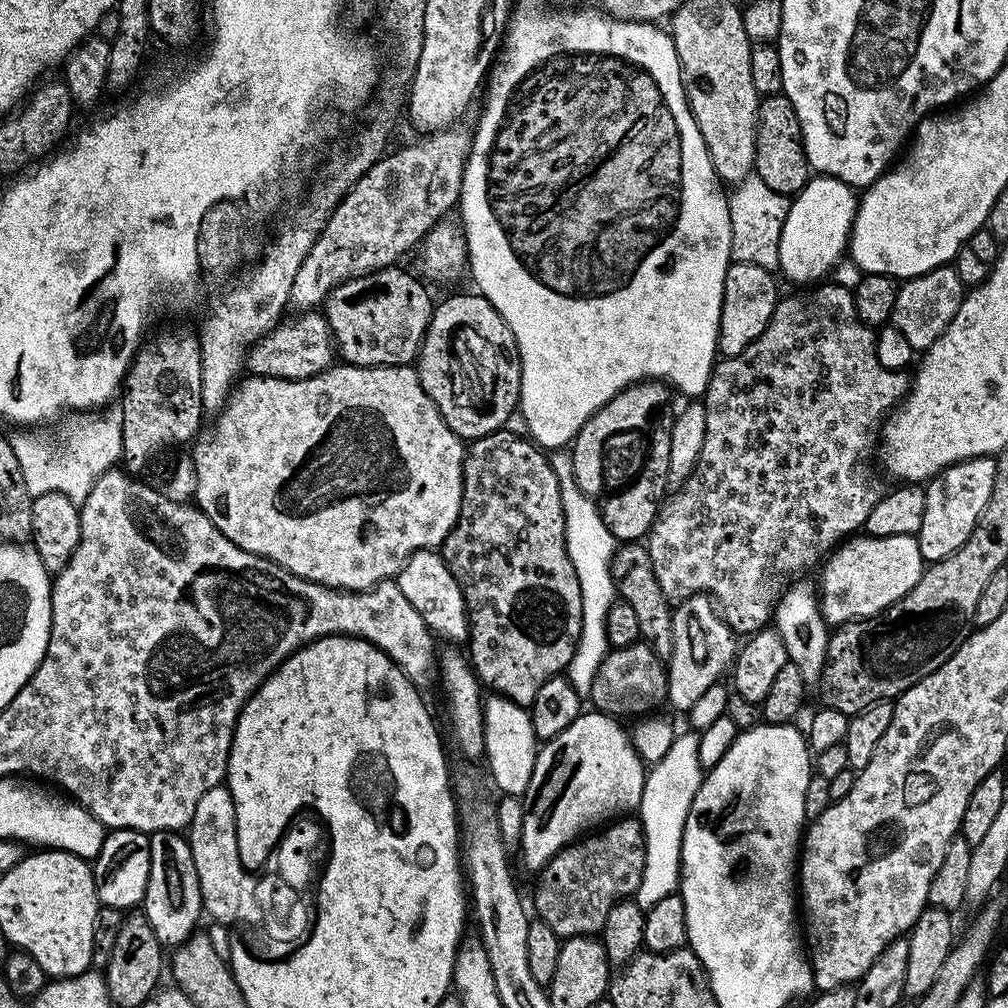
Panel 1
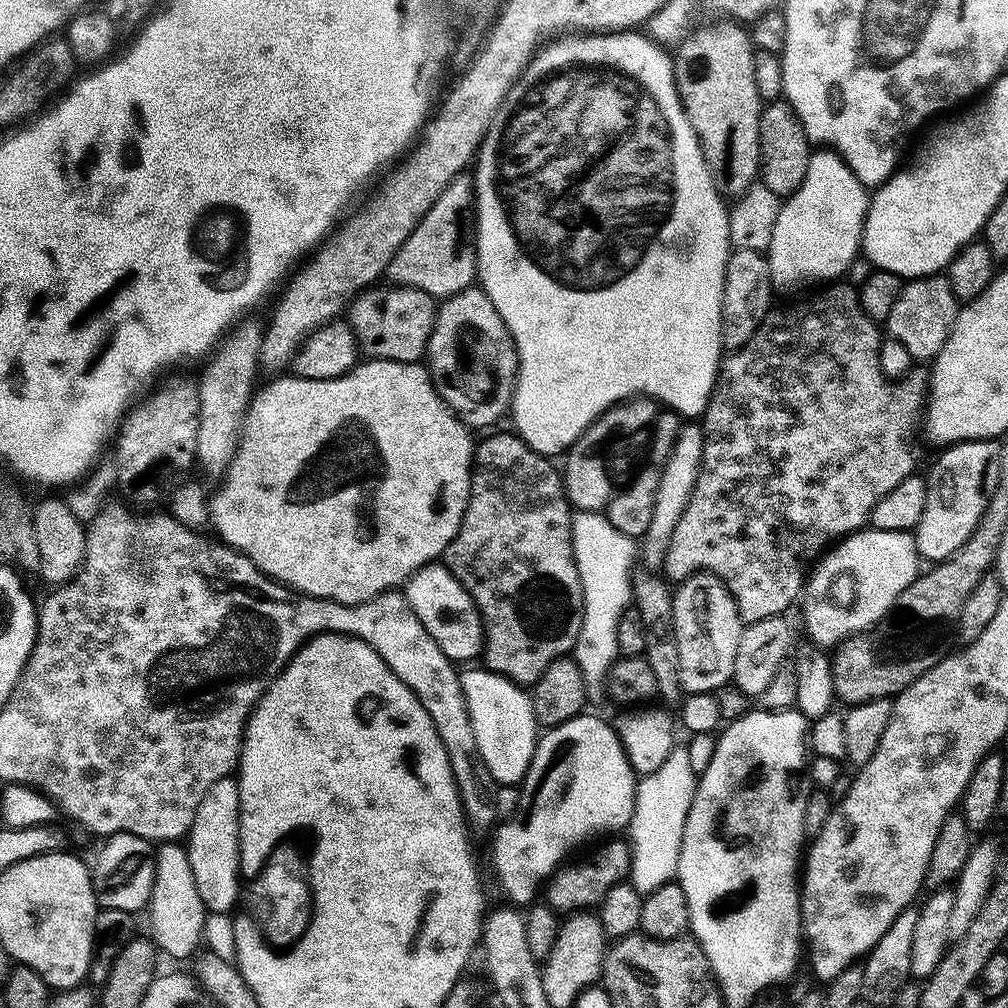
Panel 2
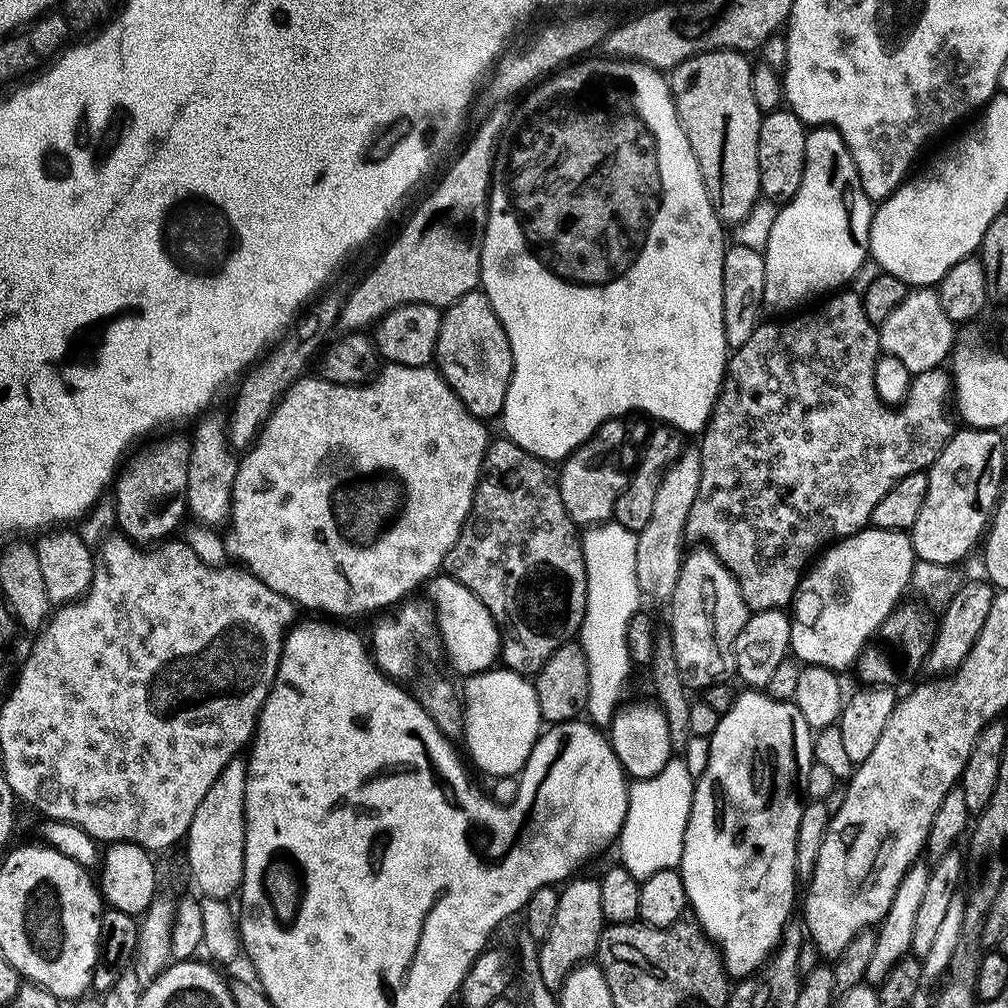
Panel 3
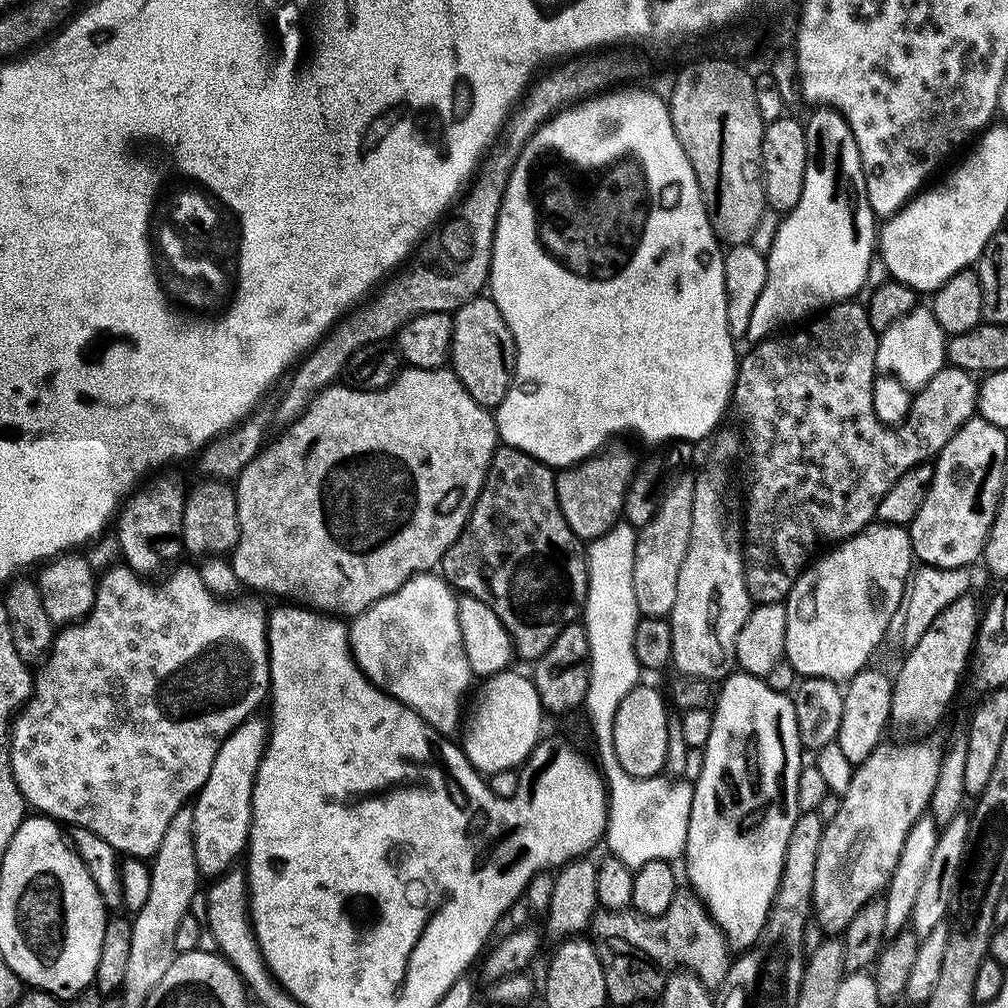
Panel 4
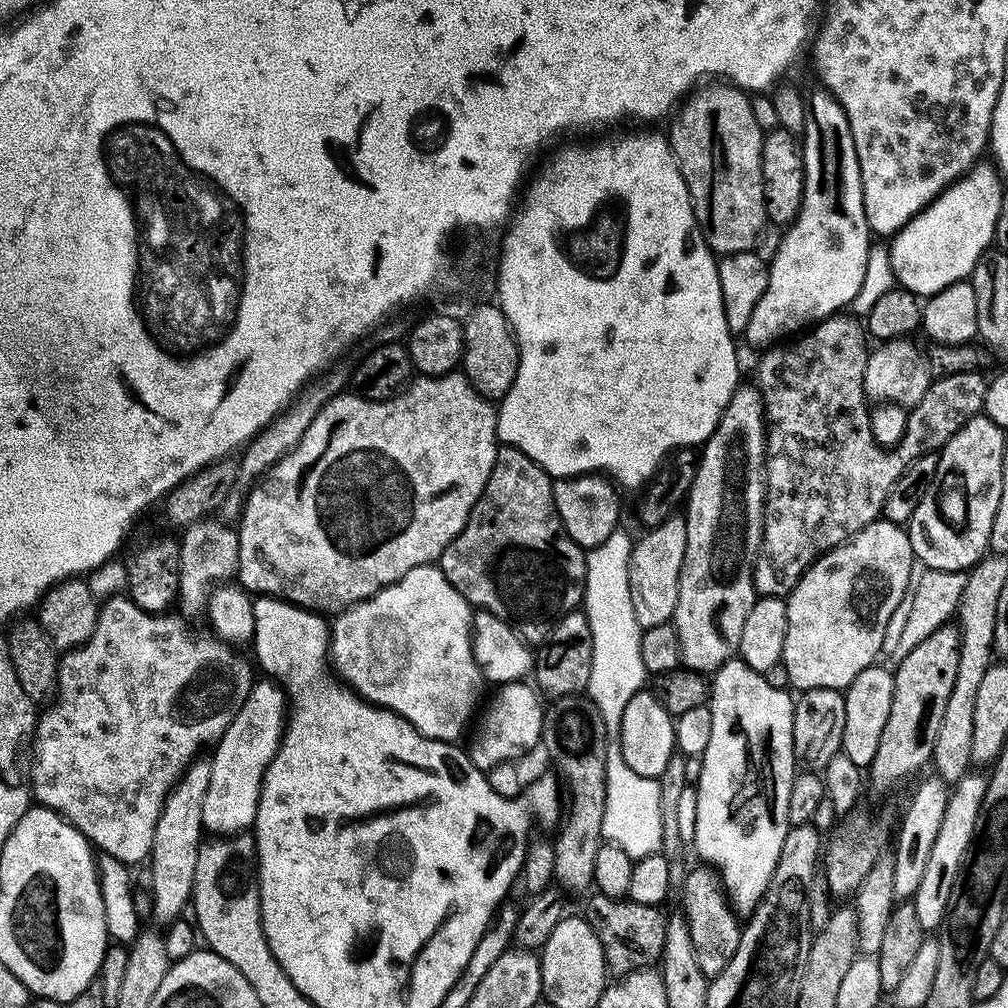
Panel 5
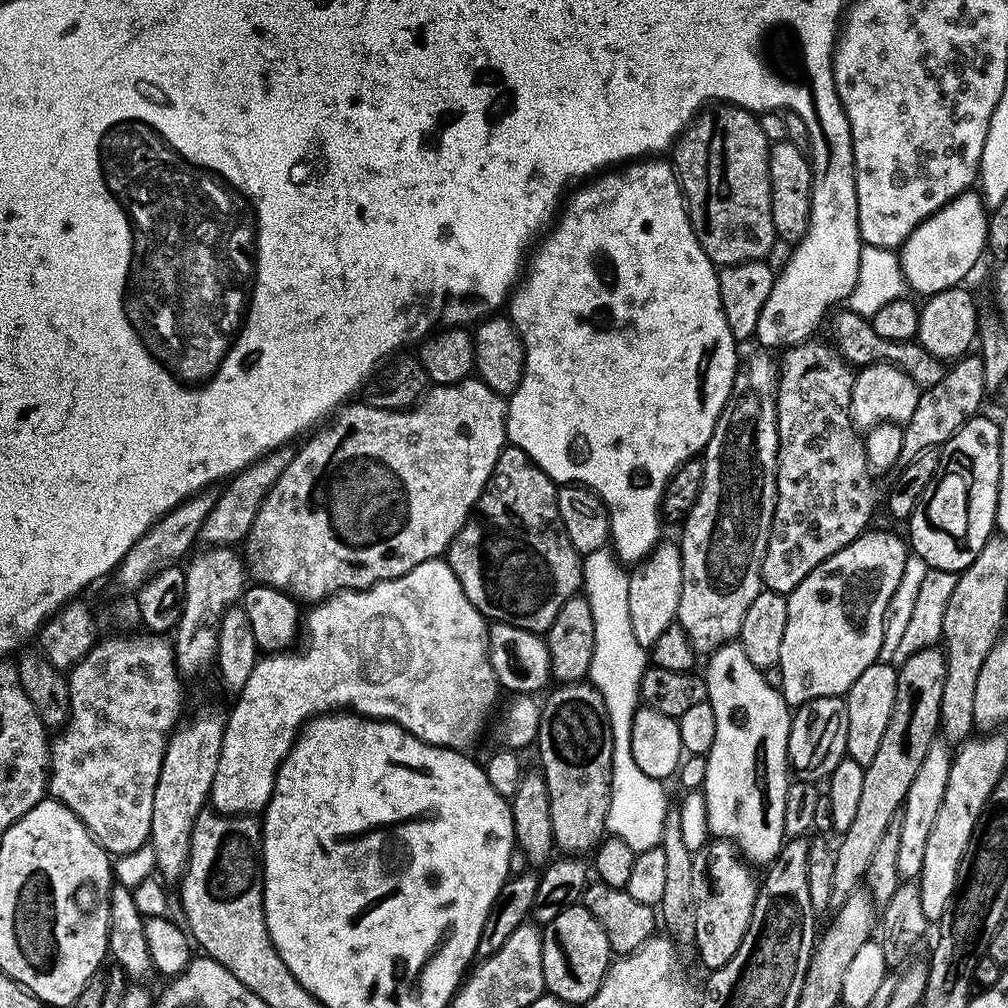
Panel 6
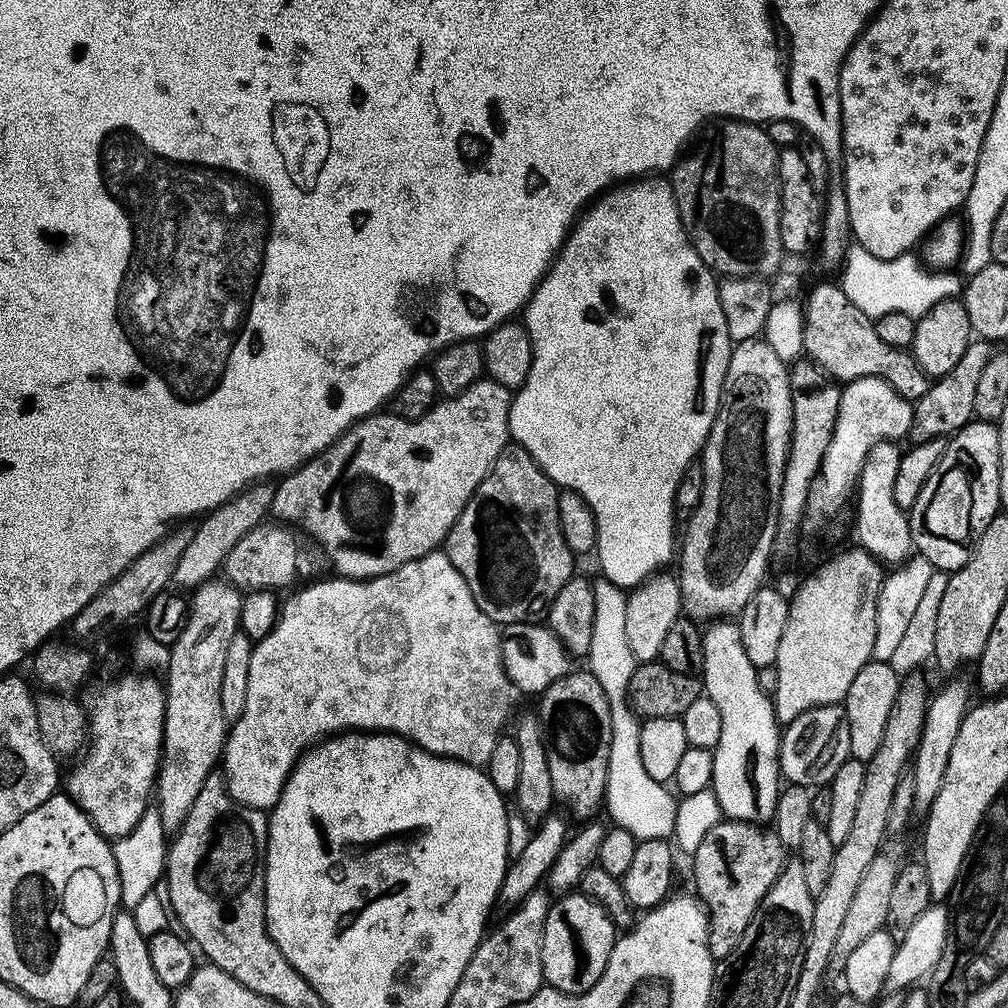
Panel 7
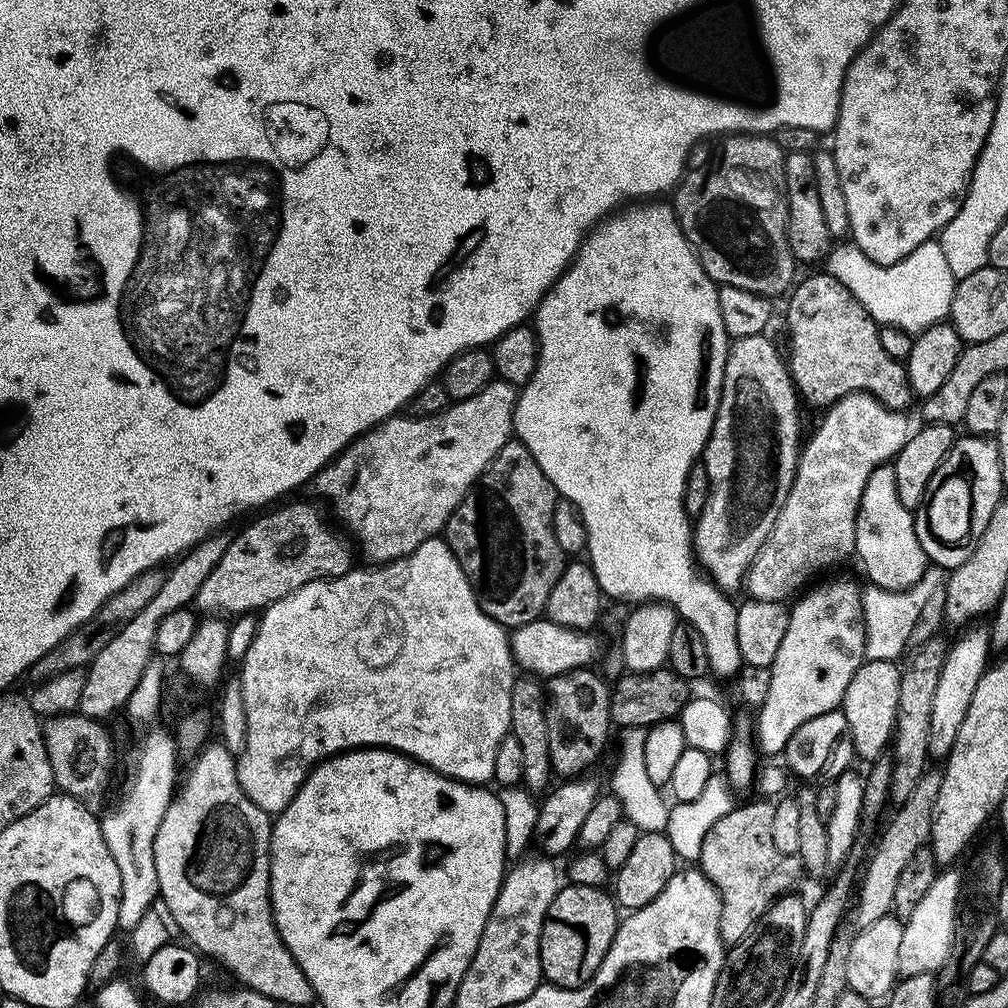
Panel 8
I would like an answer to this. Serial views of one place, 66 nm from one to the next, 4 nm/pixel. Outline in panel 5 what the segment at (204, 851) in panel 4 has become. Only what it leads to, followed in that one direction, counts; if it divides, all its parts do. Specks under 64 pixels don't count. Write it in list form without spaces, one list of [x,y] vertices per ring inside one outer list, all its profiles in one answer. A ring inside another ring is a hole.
[[[271,678],[257,679],[252,685],[250,694],[246,698],[246,702],[242,702],[242,708],[238,710],[238,714],[234,718],[234,722],[230,722],[230,726],[226,726],[226,730],[222,734],[222,738],[217,740],[214,745],[216,753],[210,756],[212,769],[210,770],[210,786],[206,786],[206,798],[202,798],[202,822],[205,829],[212,834],[235,834],[251,829],[256,822],[256,811],[258,810],[258,802],[260,801],[260,791],[262,790],[262,782],[266,770],[270,766],[270,762],[274,758],[274,754],[280,749],[280,740],[284,736],[284,726],[286,723],[286,693],[275,680]]]

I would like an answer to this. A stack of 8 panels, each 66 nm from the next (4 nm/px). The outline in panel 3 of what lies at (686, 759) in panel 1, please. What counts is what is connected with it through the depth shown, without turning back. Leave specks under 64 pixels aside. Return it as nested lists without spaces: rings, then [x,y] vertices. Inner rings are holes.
[[[672,758],[658,775],[633,781],[629,785],[626,822],[623,823],[623,830],[618,837],[618,848],[620,844],[621,865],[630,870],[636,880],[642,882],[658,870],[676,868],[679,865],[684,849],[684,831],[692,809],[693,787],[694,777],[686,770],[683,759],[680,758]]]

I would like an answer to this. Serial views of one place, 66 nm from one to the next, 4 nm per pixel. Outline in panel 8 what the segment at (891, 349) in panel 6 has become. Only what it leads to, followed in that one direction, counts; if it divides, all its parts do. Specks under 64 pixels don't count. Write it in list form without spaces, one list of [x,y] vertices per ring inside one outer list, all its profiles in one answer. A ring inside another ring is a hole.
[[[820,270],[817,276],[808,276],[802,280],[791,289],[787,297],[789,300],[786,363],[799,399],[805,405],[813,404],[814,407],[820,408],[819,410],[824,410],[852,392],[867,392],[888,408],[907,409],[907,404],[913,403],[914,400],[908,381],[908,369],[901,361],[890,358],[886,350],[882,350],[880,328],[871,314],[859,304],[858,298],[838,278],[829,276],[824,270]]]

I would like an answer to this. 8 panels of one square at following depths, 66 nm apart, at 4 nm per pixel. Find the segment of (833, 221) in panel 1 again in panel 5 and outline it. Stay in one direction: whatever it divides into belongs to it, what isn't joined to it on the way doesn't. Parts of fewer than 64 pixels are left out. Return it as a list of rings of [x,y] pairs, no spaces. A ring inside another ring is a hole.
[[[819,91],[812,97],[807,97],[808,113],[802,133],[806,141],[806,199],[802,202],[796,219],[783,233],[778,254],[768,265],[766,294],[762,294],[758,306],[754,306],[754,314],[750,314],[750,326],[746,326],[742,334],[743,339],[748,339],[759,350],[767,349],[827,316],[835,316],[841,310],[847,309],[861,290],[863,275],[866,274],[870,233],[862,198],[858,154],[854,150],[850,122],[839,102],[828,91]]]

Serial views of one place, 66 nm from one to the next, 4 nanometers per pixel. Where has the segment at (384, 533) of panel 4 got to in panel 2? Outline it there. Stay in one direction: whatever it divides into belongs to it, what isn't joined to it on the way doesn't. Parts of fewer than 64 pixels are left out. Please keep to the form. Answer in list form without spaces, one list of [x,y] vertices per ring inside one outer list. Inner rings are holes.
[[[368,358],[363,362],[357,363],[356,367],[344,376],[330,378],[329,380],[307,380],[295,374],[280,374],[275,378],[269,379],[272,381],[270,381],[264,389],[261,390],[260,388],[259,391],[252,396],[251,404],[248,405],[247,413],[243,420],[243,427],[240,429],[239,444],[236,448],[236,453],[233,454],[233,460],[219,481],[218,485],[220,485],[220,489],[214,494],[212,492],[210,499],[207,501],[208,510],[211,512],[211,527],[216,527],[216,532],[220,535],[217,537],[219,537],[223,543],[227,544],[228,547],[235,548],[236,551],[242,553],[244,556],[249,556],[261,572],[265,572],[268,576],[271,576],[273,580],[283,584],[285,588],[290,588],[293,592],[303,592],[306,596],[317,596],[319,600],[333,600],[334,602],[342,602],[343,604],[361,604],[383,592],[399,589],[401,585],[407,581],[409,576],[416,573],[416,569],[431,564],[437,558],[443,557],[444,551],[448,548],[449,542],[454,538],[458,526],[462,522],[464,511],[468,505],[468,495],[470,494],[470,486],[472,485],[474,439],[472,440],[473,433],[470,431],[468,425],[465,424],[459,415],[449,408],[448,403],[441,398],[440,389],[434,383],[434,376],[432,380],[432,376],[427,370],[429,371],[429,369],[420,362],[407,364],[406,362]]]

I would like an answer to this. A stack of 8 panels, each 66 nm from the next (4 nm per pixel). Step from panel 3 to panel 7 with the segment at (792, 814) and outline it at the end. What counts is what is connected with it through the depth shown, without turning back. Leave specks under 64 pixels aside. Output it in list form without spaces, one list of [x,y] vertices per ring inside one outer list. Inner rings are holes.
[[[720,618],[703,629],[706,695],[718,706],[722,734],[713,756],[710,791],[715,794],[721,813],[730,820],[745,820],[764,826],[776,812],[782,787],[782,725],[776,719],[774,700],[759,688],[757,668],[746,658],[739,623]]]

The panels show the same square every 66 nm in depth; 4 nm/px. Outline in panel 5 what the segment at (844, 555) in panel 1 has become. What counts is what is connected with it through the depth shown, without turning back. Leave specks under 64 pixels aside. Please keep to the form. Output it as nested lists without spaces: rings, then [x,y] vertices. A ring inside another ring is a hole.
[[[881,518],[875,520],[873,524],[867,524],[862,531],[855,532],[836,548],[831,548],[825,552],[806,569],[804,577],[798,582],[798,586],[794,586],[794,590],[786,597],[788,605],[786,606],[786,642],[784,643],[783,662],[790,676],[790,684],[793,689],[800,692],[809,692],[819,688],[843,690],[850,686],[850,682],[854,682],[854,678],[858,678],[858,674],[862,674],[862,670],[866,670],[872,664],[877,663],[883,646],[883,635],[886,632],[887,623],[890,622],[890,614],[894,614],[894,610],[898,610],[898,602],[902,602],[902,598],[909,595],[910,585],[914,580],[912,564],[914,565],[914,557],[907,531],[901,525],[891,524],[890,521]]]

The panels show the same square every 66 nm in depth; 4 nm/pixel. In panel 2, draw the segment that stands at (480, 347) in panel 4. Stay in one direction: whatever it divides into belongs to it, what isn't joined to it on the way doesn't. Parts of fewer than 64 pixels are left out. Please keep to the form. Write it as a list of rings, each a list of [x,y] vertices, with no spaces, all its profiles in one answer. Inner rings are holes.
[[[473,286],[471,288],[463,288],[459,294],[456,296],[447,297],[437,307],[436,309],[436,321],[434,322],[434,326],[432,327],[432,339],[430,344],[430,351],[427,353],[426,360],[429,365],[436,364],[441,360],[442,363],[448,364],[444,368],[444,372],[448,376],[439,377],[438,387],[440,389],[441,398],[448,403],[449,408],[452,409],[453,412],[457,413],[461,420],[464,421],[465,424],[468,425],[469,429],[477,430],[476,428],[488,428],[491,429],[493,426],[491,424],[496,424],[500,419],[505,419],[506,412],[504,412],[500,408],[480,408],[480,398],[474,392],[466,392],[466,388],[480,388],[487,384],[488,378],[486,375],[474,375],[471,376],[468,373],[468,368],[464,365],[464,350],[460,347],[458,341],[456,341],[456,336],[452,332],[466,332],[468,330],[472,330],[477,332],[478,335],[481,336],[482,339],[488,340],[489,344],[494,346],[494,356],[496,359],[500,360],[500,364],[498,366],[498,376],[496,378],[497,382],[500,383],[500,389],[497,390],[496,396],[500,400],[504,400],[504,402],[511,401],[512,393],[514,391],[514,379],[517,375],[517,372],[520,369],[520,354],[516,350],[516,341],[512,338],[512,332],[506,326],[506,322],[503,318],[498,314],[498,310],[494,306],[494,302],[490,302],[490,298],[484,293],[483,288],[479,286]]]

